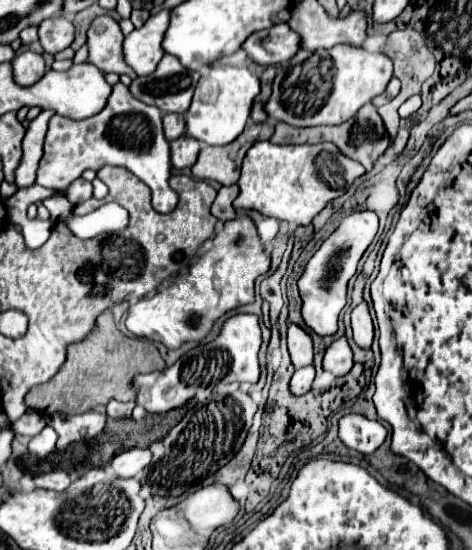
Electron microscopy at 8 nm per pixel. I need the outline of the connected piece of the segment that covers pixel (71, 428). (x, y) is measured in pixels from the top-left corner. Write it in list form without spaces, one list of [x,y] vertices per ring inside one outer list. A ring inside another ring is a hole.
[[[83,413],[83,415],[53,415],[47,417],[49,425],[55,427],[59,441],[57,447],[65,449],[69,443],[97,437],[105,427],[105,415],[103,413]]]

